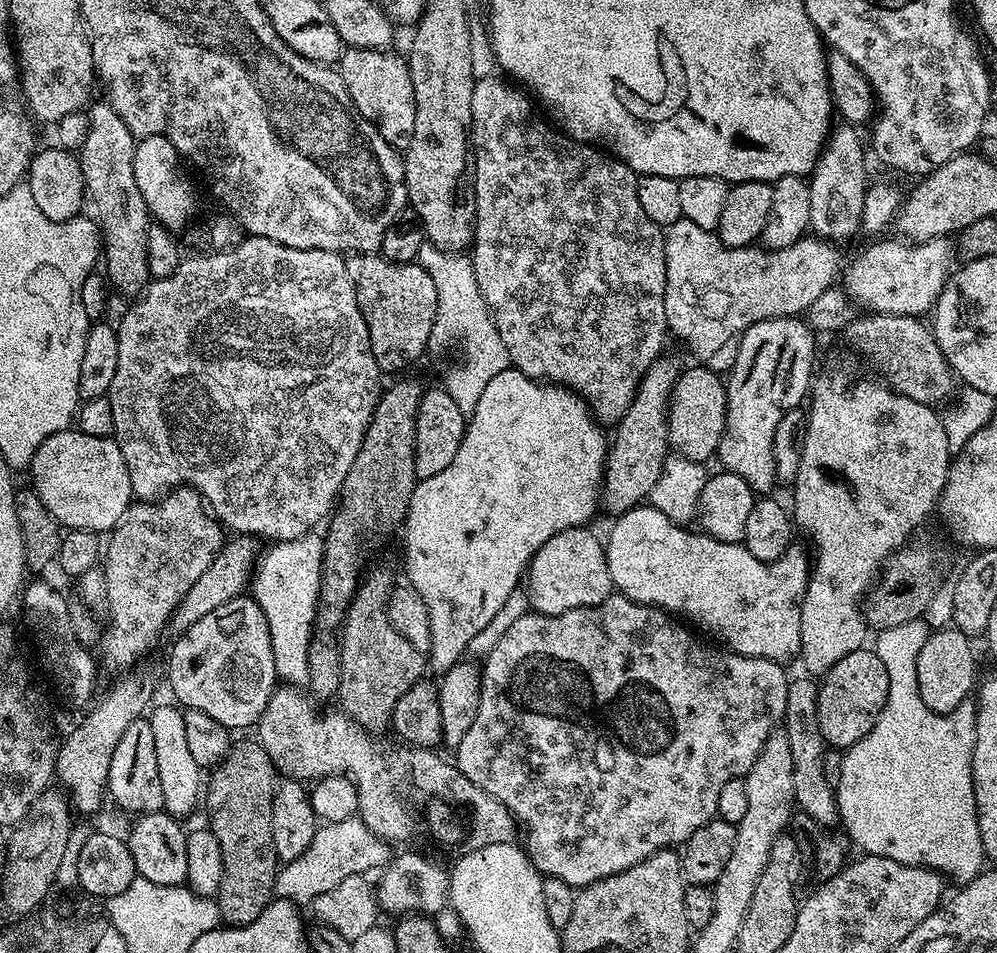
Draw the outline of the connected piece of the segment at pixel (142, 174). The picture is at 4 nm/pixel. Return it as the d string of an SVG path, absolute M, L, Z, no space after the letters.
M149 134L137 139L134 150L134 178L138 182L138 190L142 190L142 198L146 198L148 215L159 227L167 228L173 234L179 233L179 228L186 227L196 212L196 188L187 171L189 169L182 163L180 153L168 141L167 136Z

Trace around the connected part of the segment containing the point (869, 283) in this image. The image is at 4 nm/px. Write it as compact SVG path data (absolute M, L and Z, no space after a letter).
M903 238L880 240L872 244L842 272L842 287L849 300L869 313L889 312L895 316L919 316L931 313L936 299L953 271L954 244L951 239L909 242Z

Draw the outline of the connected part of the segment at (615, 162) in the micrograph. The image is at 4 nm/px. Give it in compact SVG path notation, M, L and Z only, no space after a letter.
M481 75L470 98L472 115L470 156L474 161L476 190L476 233L472 235L470 259L474 266L474 278L478 282L478 290L482 290L482 298L486 302L488 313L496 323L502 342L506 342L511 367L517 368L531 380L547 382L579 392L581 398L591 408L592 415L601 425L615 426L626 414L626 410L630 410L630 402L634 402L634 394L646 370L650 370L650 366L665 351L664 339L669 339L670 336L664 305L666 298L664 232L661 225L651 220L646 215L646 210L642 210L642 202L638 202L636 185L638 176L633 165L625 164L623 160L605 154L595 146L572 139L571 135L557 130L551 123L543 124L532 109L533 101L519 87L513 86L499 75L496 76Z

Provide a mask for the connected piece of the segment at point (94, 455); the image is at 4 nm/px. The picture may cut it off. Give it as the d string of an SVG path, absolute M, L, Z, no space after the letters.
M79 430L50 434L50 438L38 446L30 465L31 472L30 486L38 498L42 498L42 506L46 506L55 520L68 530L77 528L97 534L111 533L128 507L134 503L130 470L126 470L126 458L122 458L122 450L112 436L91 436Z

